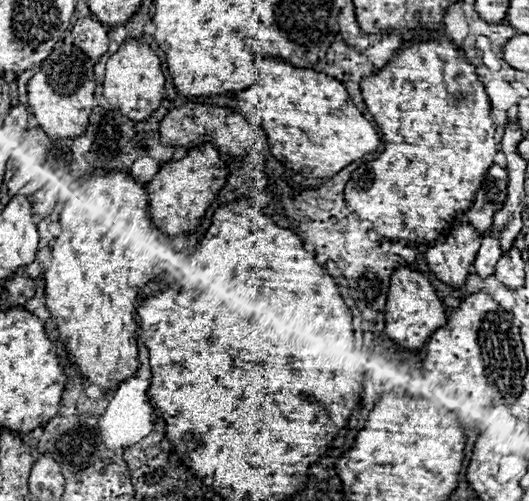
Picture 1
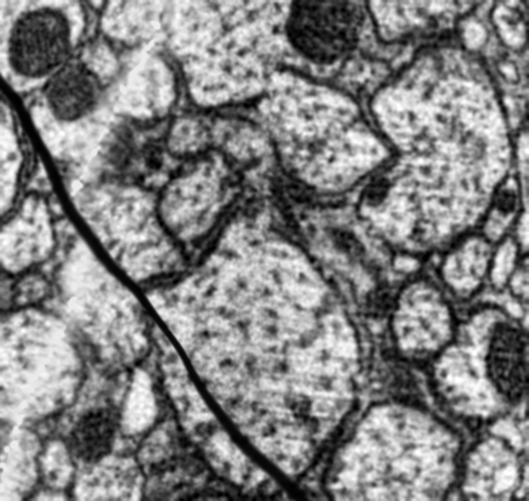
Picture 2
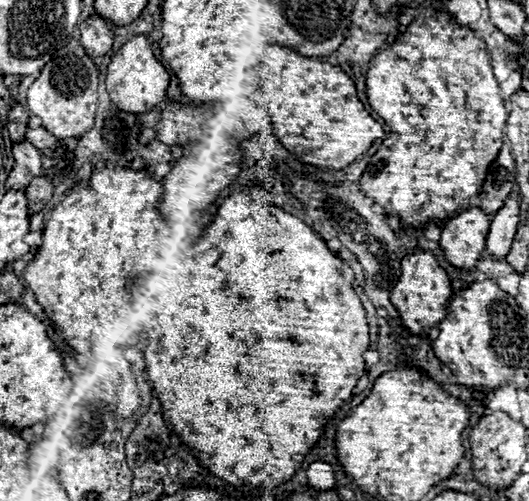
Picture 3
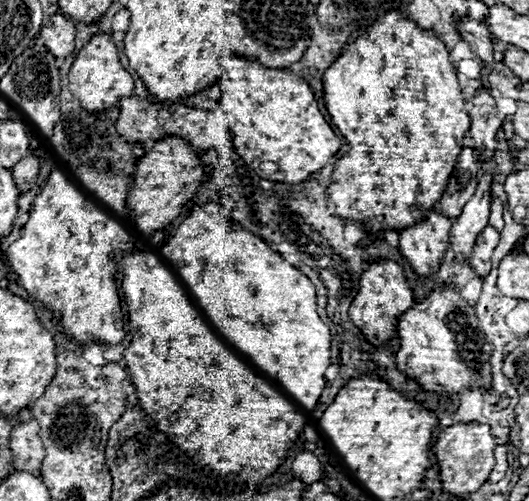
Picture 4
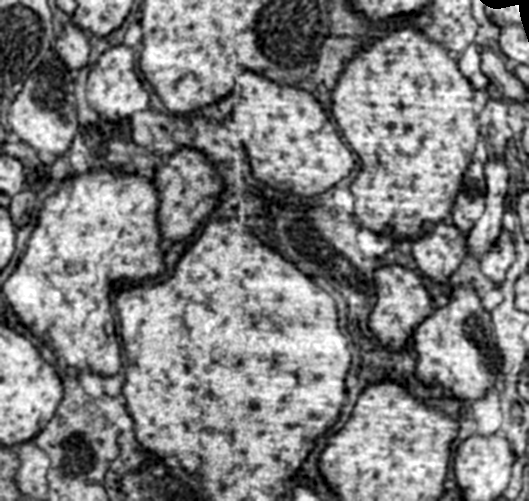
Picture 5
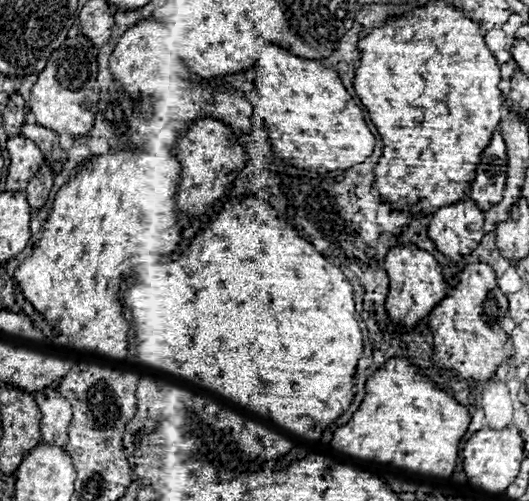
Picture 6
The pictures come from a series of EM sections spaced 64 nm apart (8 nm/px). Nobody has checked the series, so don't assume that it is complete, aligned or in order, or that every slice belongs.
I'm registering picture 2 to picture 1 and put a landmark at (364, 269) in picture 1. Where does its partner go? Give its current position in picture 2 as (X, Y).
(371, 289)

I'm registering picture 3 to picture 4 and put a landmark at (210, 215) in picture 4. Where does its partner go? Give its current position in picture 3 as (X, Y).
(251, 196)

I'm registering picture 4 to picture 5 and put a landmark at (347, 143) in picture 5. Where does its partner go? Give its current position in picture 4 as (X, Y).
(335, 125)

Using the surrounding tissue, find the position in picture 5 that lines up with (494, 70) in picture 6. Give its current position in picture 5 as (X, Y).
(469, 90)

